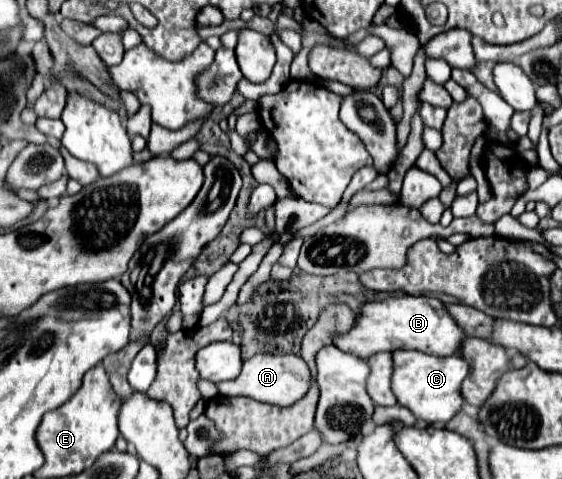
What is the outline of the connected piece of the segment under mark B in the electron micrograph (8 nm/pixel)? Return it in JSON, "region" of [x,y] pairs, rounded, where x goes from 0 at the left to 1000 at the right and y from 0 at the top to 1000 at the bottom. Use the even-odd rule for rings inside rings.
{"region":[[[715,618],[651,635],[626,693],[609,697],[594,718],[637,747],[658,747],[662,739],[701,731],[747,731],[772,743],[804,743],[815,739],[826,706],[826,685],[797,656],[790,630],[762,618]]]}

